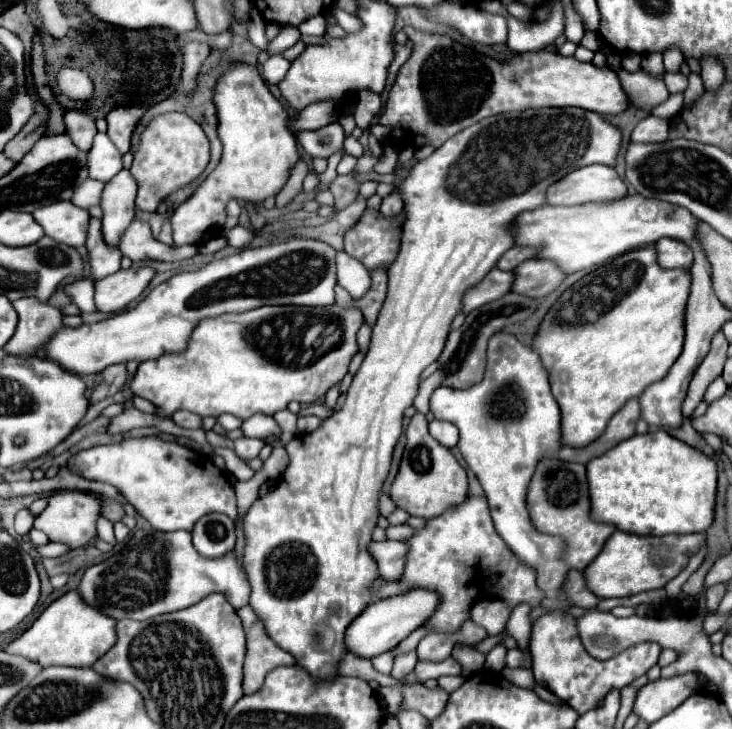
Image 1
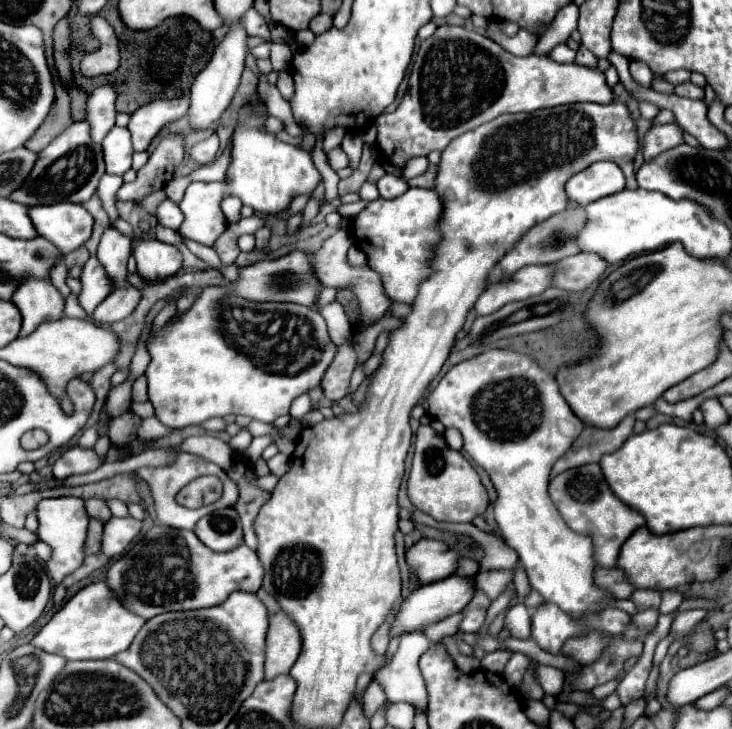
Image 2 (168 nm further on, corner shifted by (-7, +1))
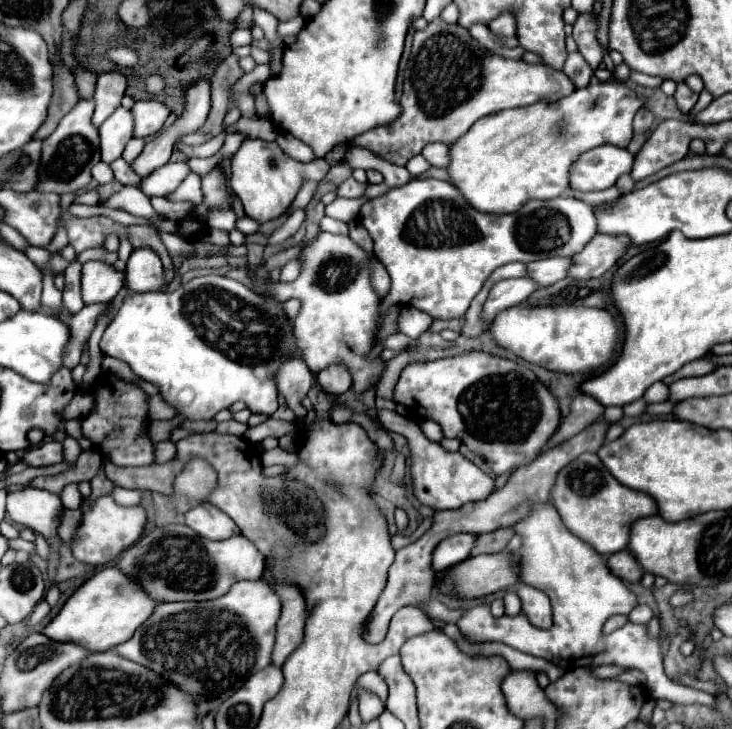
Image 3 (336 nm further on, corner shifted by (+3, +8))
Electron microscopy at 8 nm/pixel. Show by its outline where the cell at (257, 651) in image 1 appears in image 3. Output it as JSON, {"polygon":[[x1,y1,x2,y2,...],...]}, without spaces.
{"polygon":[[290,583,274,585,276,595,282,603,282,613,276,623,276,643,272,651,272,665,282,667,288,655,302,643,304,637,304,619,306,619,306,603,298,587]]}

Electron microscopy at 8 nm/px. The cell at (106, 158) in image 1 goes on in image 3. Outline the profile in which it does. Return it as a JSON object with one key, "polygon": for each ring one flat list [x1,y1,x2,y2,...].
{"polygon":[[118,107,98,129,100,133,100,153,104,163,112,163,118,159,126,147,126,143,132,139,132,113,124,107]]}

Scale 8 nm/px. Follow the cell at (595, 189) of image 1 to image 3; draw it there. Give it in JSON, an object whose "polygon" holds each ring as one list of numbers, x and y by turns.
{"polygon":[[602,145,586,151,570,169,570,187,580,193,602,191,616,183,622,173,632,169,634,155,614,145]]}

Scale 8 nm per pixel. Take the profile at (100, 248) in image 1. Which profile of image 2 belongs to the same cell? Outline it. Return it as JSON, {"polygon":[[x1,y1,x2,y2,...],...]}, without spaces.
{"polygon":[[90,256,86,266,82,268,80,284,82,292,78,296,78,302,86,310,86,314,92,316,94,308,112,292,112,288,108,288,108,278,104,278,104,272,100,270,100,262,96,262,96,256]]}

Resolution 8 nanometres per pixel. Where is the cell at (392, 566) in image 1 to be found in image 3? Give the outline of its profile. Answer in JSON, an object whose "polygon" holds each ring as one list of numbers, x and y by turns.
{"polygon":[[458,533,458,535,452,535,452,537,444,539,442,543,438,543,438,547,434,549,434,555,432,555,432,569,444,571,444,569,468,559,474,541,476,541,474,535]]}

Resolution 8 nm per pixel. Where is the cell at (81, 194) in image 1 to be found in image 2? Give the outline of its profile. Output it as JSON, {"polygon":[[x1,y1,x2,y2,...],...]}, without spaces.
{"polygon":[[104,174,104,178,100,180,98,186,98,196,102,200,102,206,106,208,110,219,110,226,114,227,118,212,116,212,116,190,122,186,122,176,112,176,112,174]]}

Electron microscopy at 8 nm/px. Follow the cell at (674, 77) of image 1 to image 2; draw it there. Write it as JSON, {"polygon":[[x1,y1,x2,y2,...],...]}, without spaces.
{"polygon":[[684,82,676,86,676,94,682,98,692,98,692,100,702,100,704,98,704,90,694,86,692,82]]}

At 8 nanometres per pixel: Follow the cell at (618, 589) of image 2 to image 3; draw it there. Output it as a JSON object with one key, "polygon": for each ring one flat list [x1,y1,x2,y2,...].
{"polygon":[[624,549,624,551,618,551,614,555,608,557,606,561,608,569,618,577,618,579,624,579,628,583,638,583,644,575,642,567,636,563,636,559]]}

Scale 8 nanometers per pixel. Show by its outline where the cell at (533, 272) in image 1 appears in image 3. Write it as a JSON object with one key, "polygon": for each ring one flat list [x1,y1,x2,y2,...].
{"polygon":[[594,235,582,253,570,257,568,277,572,279,596,279,604,275,628,249,626,237]]}

